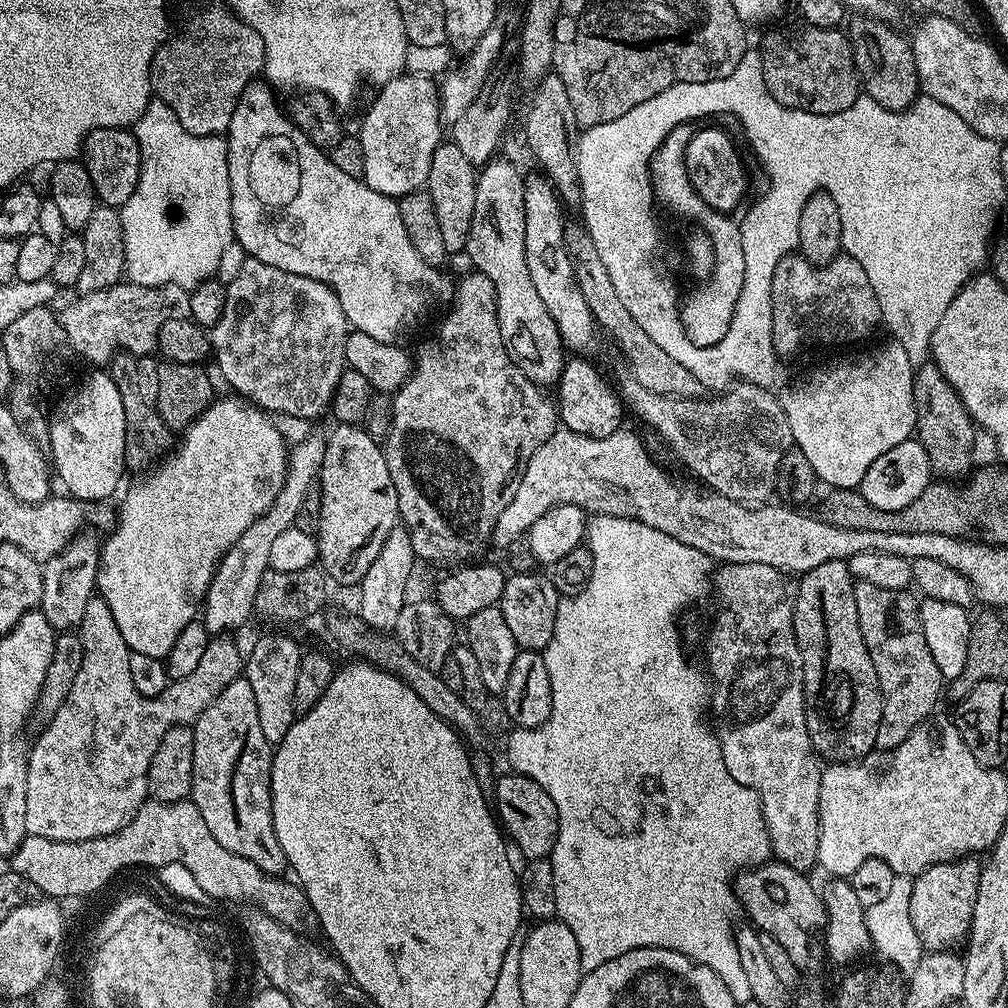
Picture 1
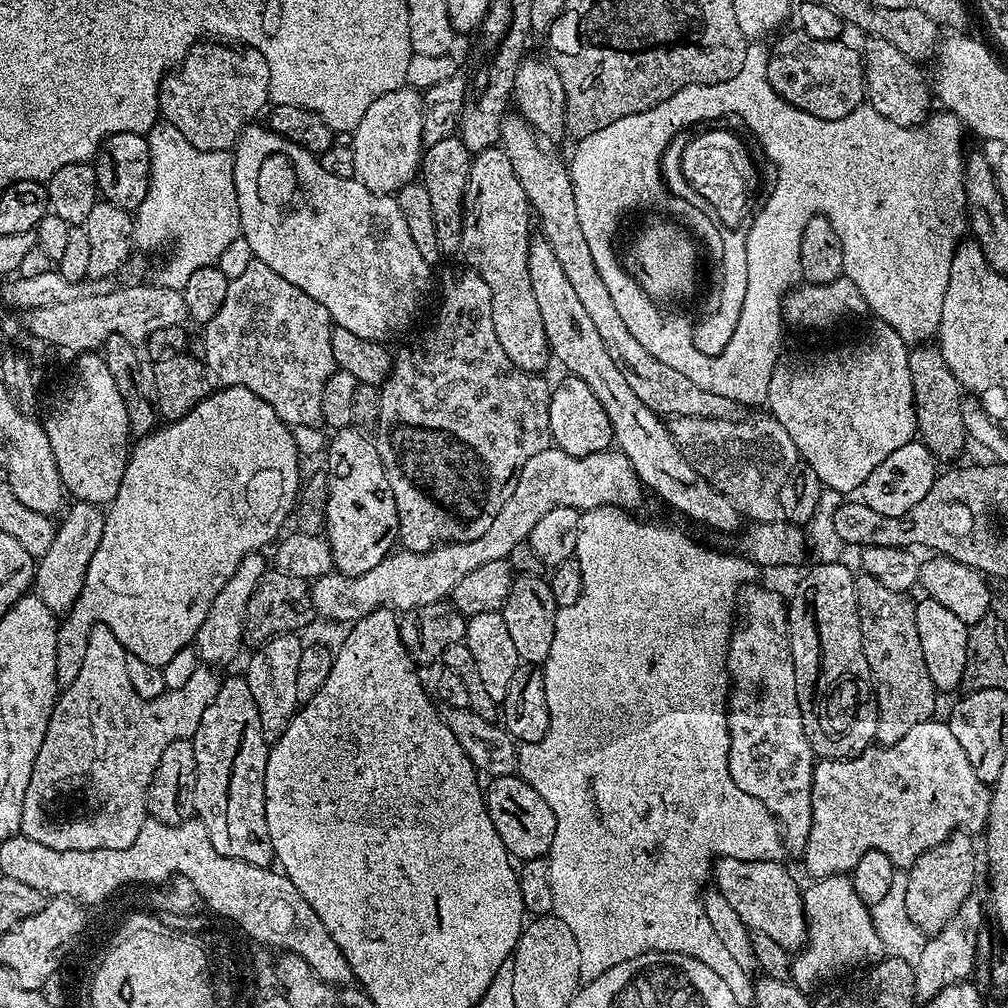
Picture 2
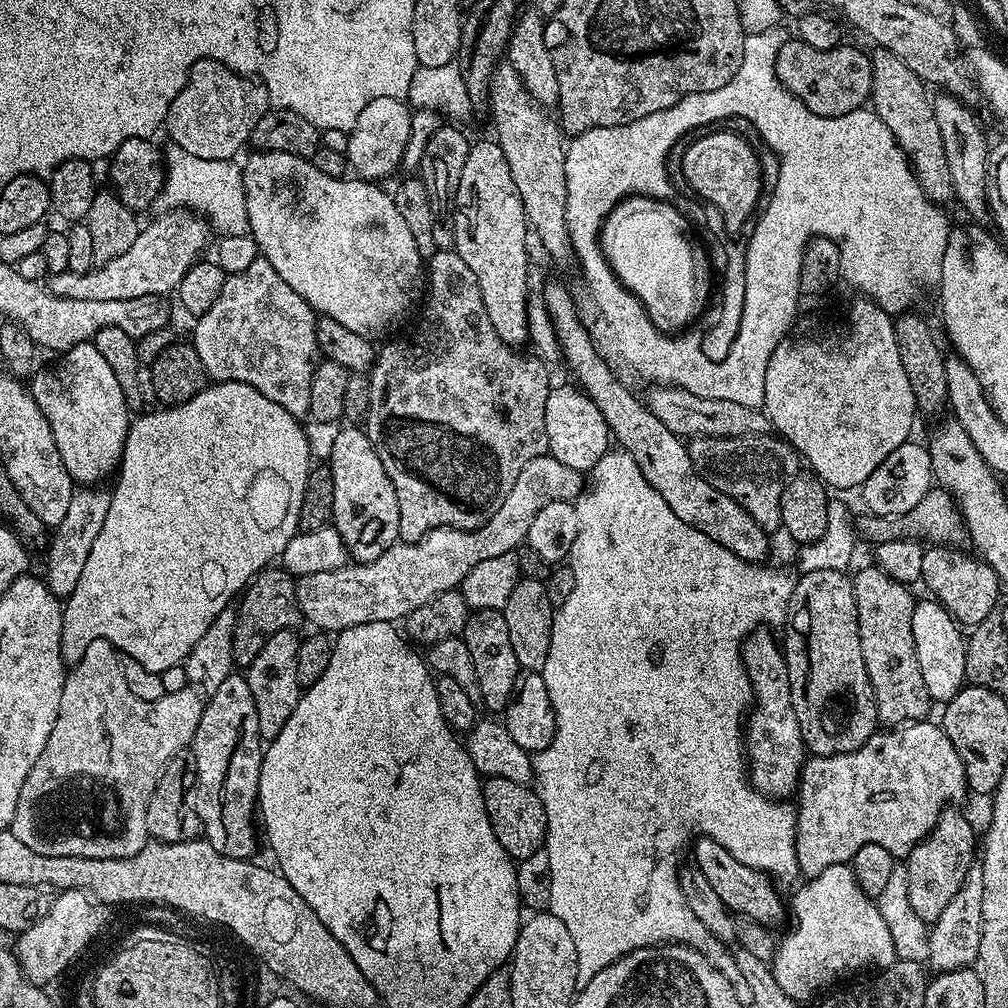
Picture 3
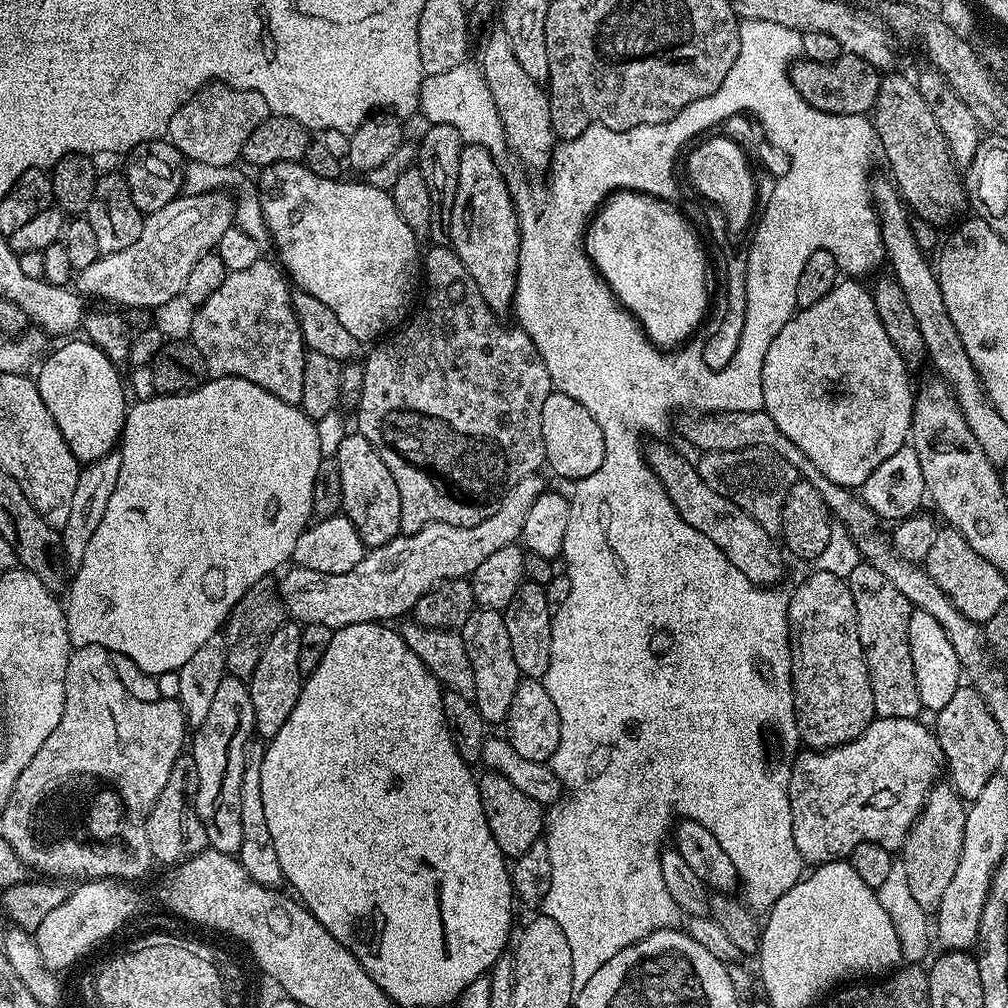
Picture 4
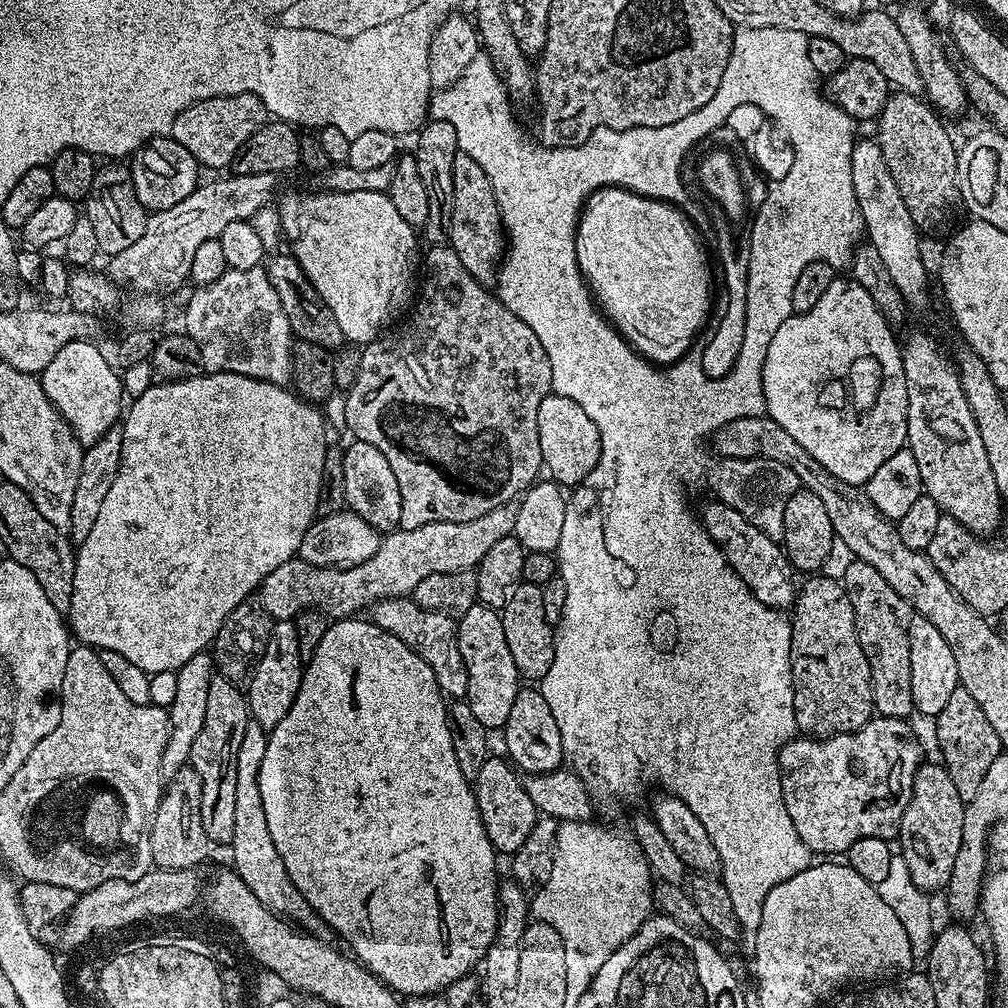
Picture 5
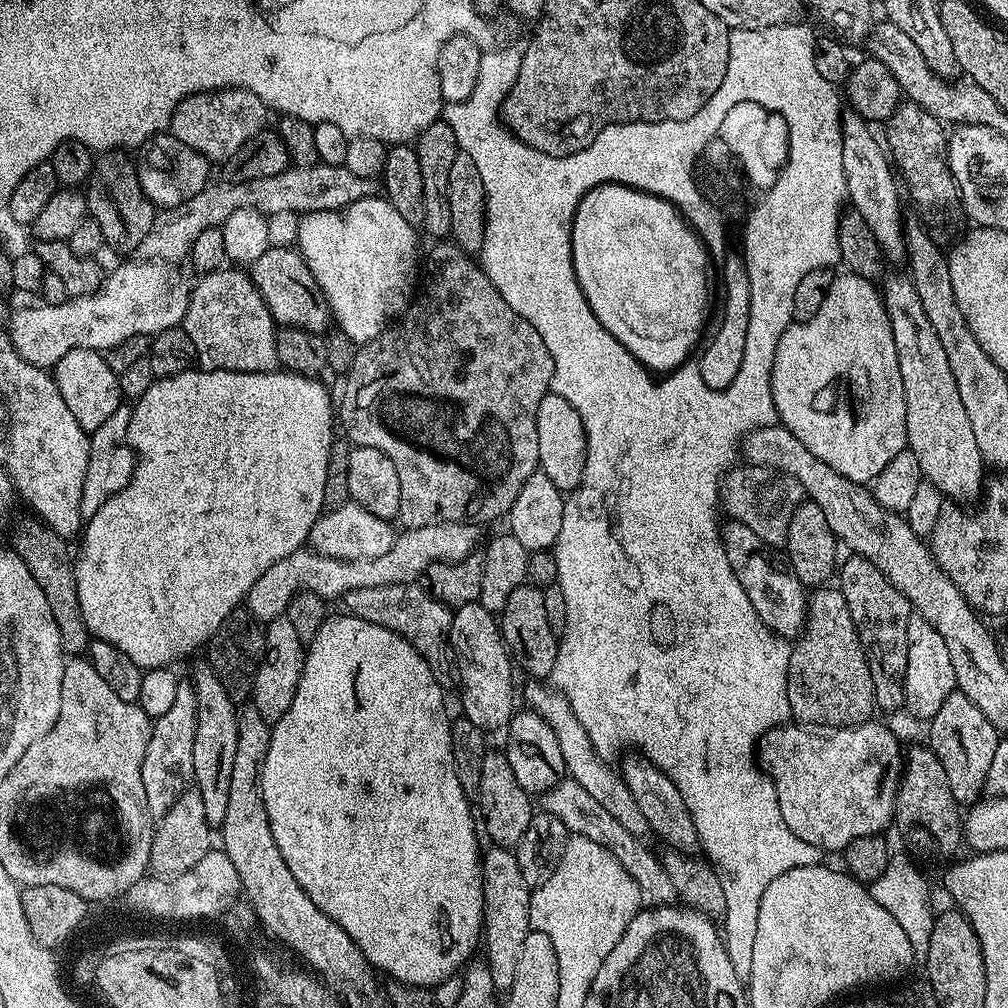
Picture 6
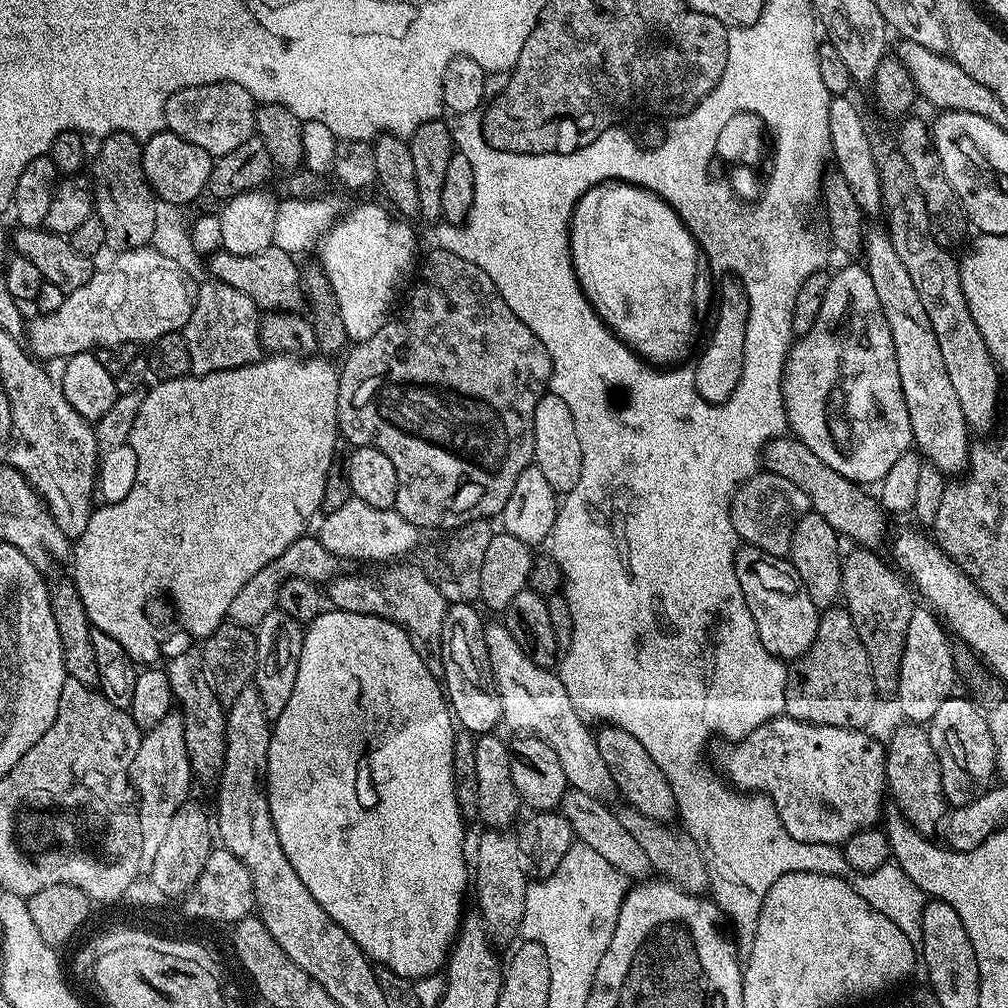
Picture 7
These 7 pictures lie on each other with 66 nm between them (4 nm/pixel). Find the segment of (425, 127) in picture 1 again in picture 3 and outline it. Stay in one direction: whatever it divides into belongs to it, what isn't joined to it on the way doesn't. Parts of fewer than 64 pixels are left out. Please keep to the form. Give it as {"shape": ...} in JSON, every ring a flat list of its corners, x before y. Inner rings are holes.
{"shape":[[374,98,362,114,358,114,358,122,354,122,352,131,347,133,348,148,346,155,351,171,359,179,369,182,384,182,393,171,399,169,402,152,406,150,406,142,410,138,413,109,401,98]]}

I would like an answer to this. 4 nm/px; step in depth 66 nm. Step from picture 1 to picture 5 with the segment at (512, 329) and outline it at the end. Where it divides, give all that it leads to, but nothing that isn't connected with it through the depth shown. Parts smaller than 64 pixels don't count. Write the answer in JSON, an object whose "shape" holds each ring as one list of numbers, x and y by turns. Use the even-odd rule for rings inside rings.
{"shape":[[457,151,454,158,454,194,450,210,450,238,448,244,458,254,462,266,485,286,497,283,498,269,506,252,506,233,504,220,498,210,496,195,486,176,486,170,470,158,470,154]]}

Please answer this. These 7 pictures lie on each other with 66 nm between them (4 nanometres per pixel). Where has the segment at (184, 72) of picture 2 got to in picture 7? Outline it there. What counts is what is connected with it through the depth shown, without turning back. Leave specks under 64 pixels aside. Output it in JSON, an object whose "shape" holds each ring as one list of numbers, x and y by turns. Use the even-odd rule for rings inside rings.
{"shape":[[214,82,206,86,179,88,166,102,164,127,169,132,202,146,206,154,213,158,230,154,242,142,253,139,256,130,256,110,258,102,250,90,242,90,234,82]]}

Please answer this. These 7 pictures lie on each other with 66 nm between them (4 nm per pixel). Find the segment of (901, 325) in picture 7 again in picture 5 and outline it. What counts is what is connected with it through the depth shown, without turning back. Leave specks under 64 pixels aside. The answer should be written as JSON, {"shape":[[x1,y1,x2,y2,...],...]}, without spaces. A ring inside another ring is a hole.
{"shape":[[916,332,902,344,906,374,906,446,918,462,923,495,938,502,943,515,954,518,966,530,981,538,991,537,1000,528,1005,505,994,482,986,447,978,432,970,403,960,385,957,365,940,353,924,332]]}

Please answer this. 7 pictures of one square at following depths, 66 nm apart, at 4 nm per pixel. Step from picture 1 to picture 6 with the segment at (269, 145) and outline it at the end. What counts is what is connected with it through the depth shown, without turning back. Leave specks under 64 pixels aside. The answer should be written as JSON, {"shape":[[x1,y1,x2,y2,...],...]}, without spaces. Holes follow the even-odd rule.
{"shape":[[380,194,362,198,336,212,305,212,298,221,295,247,303,256,306,266,310,266,316,287,332,311,335,327,357,346,378,338,378,334,382,334,413,299,418,284,417,229,406,222,406,218,402,218,392,203]]}

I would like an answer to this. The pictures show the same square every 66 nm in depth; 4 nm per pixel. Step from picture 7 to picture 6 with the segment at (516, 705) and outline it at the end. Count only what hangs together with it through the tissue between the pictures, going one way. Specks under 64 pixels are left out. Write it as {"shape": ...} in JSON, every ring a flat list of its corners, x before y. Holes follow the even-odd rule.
{"shape":[[532,682,532,685,525,690,524,696,528,699,527,707,531,711,537,712,542,718,546,718,546,722,550,722,550,726,558,738,558,746,562,746,562,758,567,775,574,782,578,782,595,801,599,801,599,804,603,805,608,813,614,814,618,821,630,830,630,834,641,838,647,837,650,829,646,817,642,815,642,809,638,807,638,802,634,802,634,796,630,794,619,771,615,767,610,768,607,765,609,763,596,753,590,742,590,736,578,722,578,718,574,718,574,712,570,710,566,698,551,687,543,688,540,684,543,683]]}

